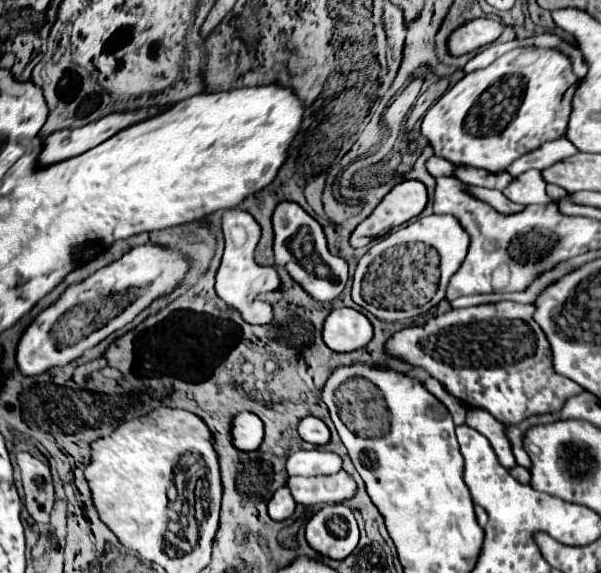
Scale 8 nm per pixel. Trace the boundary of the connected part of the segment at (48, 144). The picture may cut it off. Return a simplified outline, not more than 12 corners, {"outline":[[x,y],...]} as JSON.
{"outline":[[165,108],[117,112],[45,138],[39,164],[79,156]]}

